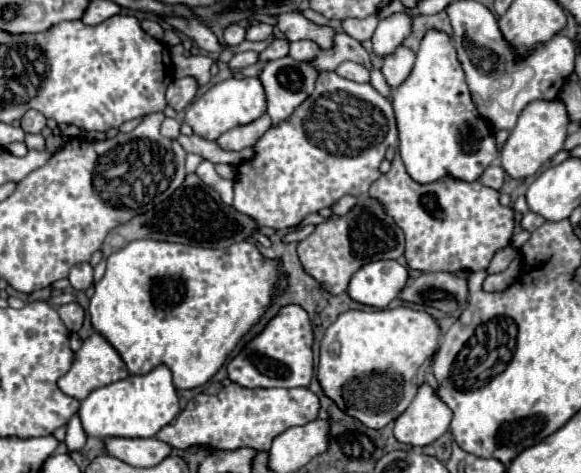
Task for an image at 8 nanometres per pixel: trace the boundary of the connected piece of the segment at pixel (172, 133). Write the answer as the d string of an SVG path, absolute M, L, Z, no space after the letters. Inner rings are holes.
M164 119L162 135L168 139L176 139L180 135L180 123L176 119Z

